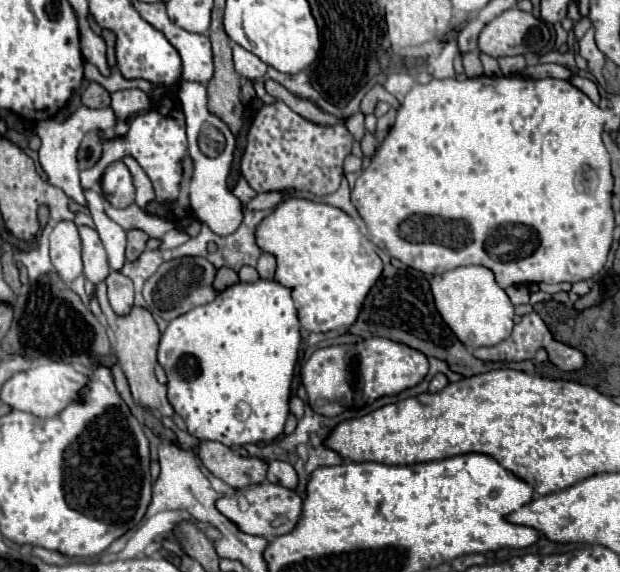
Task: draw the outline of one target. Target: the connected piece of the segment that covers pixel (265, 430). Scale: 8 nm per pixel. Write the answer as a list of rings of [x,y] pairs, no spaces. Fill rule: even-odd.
[[[276,280],[232,284],[210,304],[174,318],[162,334],[158,362],[170,378],[168,402],[186,422],[188,434],[226,446],[278,438],[290,414],[290,384],[300,340],[290,288]]]

